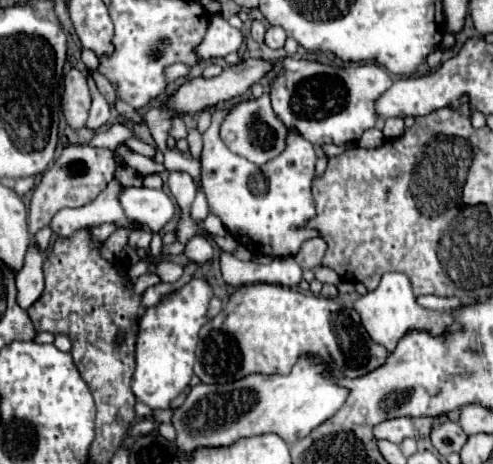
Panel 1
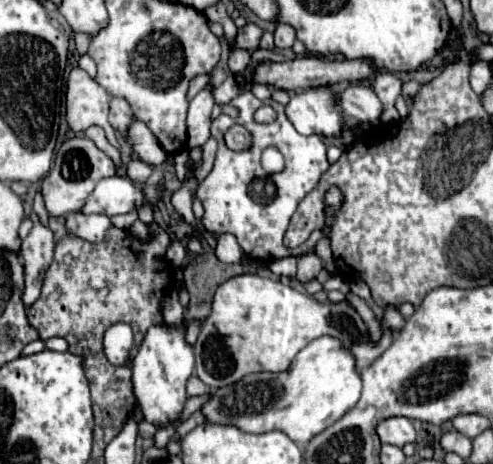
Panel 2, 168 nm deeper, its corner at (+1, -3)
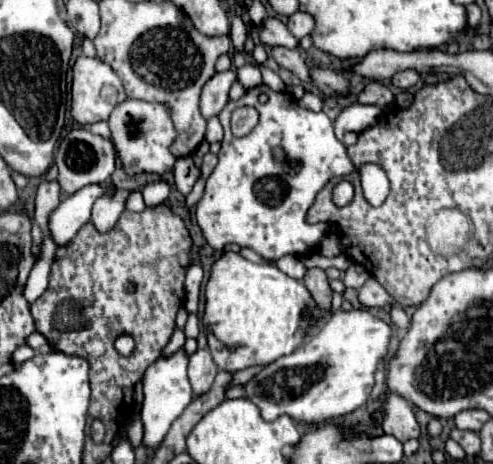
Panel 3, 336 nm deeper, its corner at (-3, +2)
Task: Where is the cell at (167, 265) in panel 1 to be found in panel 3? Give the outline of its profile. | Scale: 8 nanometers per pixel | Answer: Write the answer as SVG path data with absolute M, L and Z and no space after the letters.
M188 314L188 319L184 328L184 333L187 338L197 338L199 334L199 318L195 314Z

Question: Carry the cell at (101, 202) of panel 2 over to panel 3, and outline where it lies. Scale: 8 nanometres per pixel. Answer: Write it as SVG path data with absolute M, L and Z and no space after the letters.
M90 184L74 192L74 196L64 198L50 216L50 232L54 236L54 242L58 246L70 242L76 232L90 220L94 202L108 192L110 190L100 184Z

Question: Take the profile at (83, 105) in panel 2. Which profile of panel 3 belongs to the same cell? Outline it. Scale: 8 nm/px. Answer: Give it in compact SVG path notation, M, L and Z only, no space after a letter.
M80 56L76 60L72 72L74 72L74 78L72 78L72 118L78 124L86 126L86 124L94 124L94 122L100 122L100 120L108 120L110 112L122 100L126 100L122 82L112 72L112 68L108 64L104 64L100 58Z

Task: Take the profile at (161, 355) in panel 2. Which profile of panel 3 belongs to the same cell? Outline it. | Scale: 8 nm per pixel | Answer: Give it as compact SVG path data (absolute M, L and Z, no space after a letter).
M180 348L178 352L170 354L170 356L160 356L144 374L144 404L142 404L142 424L144 424L144 444L148 448L158 448L158 444L164 440L164 436L168 434L172 422L184 412L184 408L192 402L192 388L186 376L186 368L188 368L188 354L184 352L184 348Z

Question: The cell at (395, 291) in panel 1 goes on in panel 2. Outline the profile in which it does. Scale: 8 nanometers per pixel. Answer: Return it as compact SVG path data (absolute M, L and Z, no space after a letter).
M386 307L386 315L384 315L382 327L392 327L396 331L402 325L404 325L404 317L398 313L398 309L396 307Z

